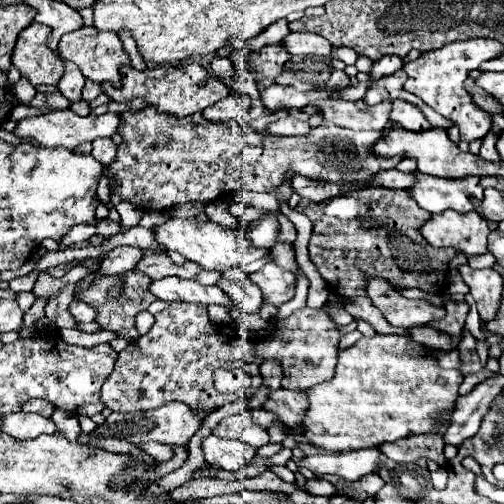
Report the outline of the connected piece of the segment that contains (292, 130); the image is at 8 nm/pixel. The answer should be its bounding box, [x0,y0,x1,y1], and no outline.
[269,117,309,137]

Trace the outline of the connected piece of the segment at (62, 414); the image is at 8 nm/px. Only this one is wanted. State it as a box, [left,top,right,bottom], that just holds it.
[51,409,81,443]

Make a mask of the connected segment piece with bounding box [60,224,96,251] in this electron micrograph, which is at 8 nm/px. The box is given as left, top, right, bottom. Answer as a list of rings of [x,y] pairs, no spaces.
[[[79,224],[72,227],[71,231],[60,241],[60,250],[67,249],[72,243],[76,244],[90,239],[96,233],[94,225]]]

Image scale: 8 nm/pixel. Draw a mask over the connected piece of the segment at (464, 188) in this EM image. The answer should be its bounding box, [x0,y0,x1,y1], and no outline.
[409,173,483,213]

